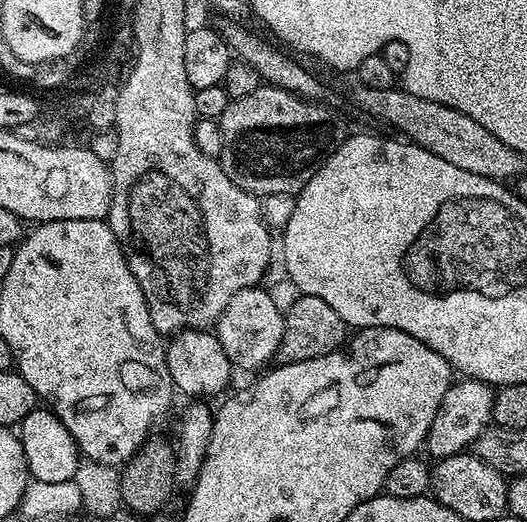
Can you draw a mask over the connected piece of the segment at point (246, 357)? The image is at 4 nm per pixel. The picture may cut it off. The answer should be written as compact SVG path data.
M258 286L236 292L216 323L218 339L220 344L224 344L224 352L228 352L231 367L238 369L239 366L242 370L261 371L269 367L275 361L285 331L284 313L272 304L268 289Z

